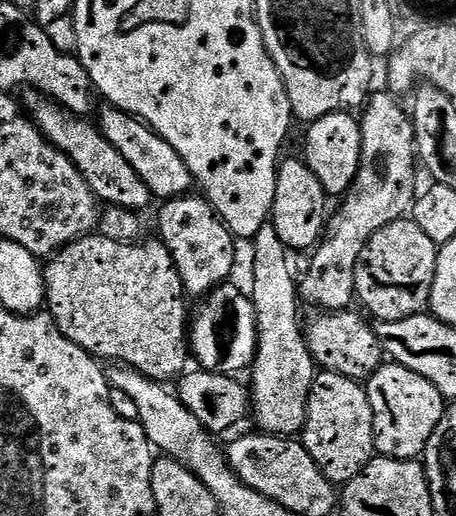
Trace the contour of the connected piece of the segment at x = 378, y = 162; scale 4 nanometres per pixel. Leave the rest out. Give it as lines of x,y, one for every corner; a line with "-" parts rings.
391,92
383,93
373,93
363,107
364,118
359,119
360,135
362,136
360,170
356,174
352,189
341,201
345,202
341,204
340,211
336,215
334,215
335,213
331,215
326,226
326,233
311,255
311,257
313,256
312,263
309,264
304,279
301,277
298,282
299,297
305,303
308,301
312,306
321,306
319,309
324,312
347,310
353,305
351,302
354,302
356,298
356,265
366,248
366,244
378,231
386,228
386,224
397,222
399,218
405,217
411,211
418,197
418,189
416,190
418,155
416,153
414,124
405,103
403,106
400,103
403,101

